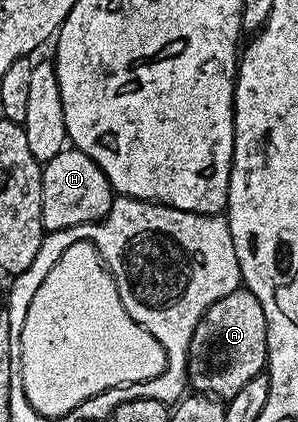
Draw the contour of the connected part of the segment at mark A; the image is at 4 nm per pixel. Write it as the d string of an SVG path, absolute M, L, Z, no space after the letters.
M239 290L220 298L200 318L190 343L190 364L186 367L188 384L195 393L213 396L223 402L232 399L252 378L263 375L266 367L266 319L260 302L248 291Z

